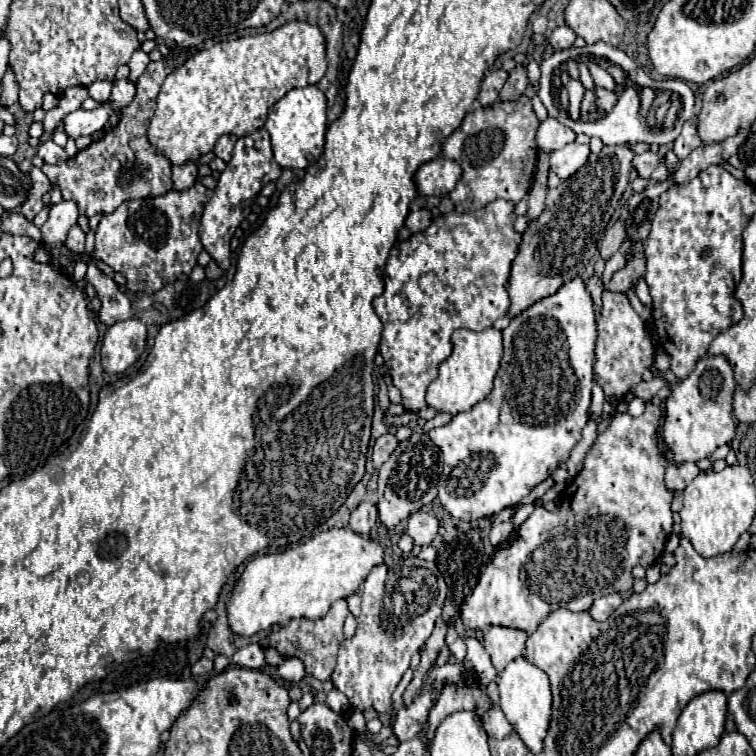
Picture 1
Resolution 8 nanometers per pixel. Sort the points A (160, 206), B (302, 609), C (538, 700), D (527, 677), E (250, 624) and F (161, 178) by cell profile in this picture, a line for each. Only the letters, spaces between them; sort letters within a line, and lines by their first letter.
A
B E
C D
F

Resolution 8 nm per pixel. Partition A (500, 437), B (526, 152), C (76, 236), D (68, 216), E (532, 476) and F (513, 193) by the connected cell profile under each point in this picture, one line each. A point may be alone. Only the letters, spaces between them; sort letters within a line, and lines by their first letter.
A E
B F
C
D

